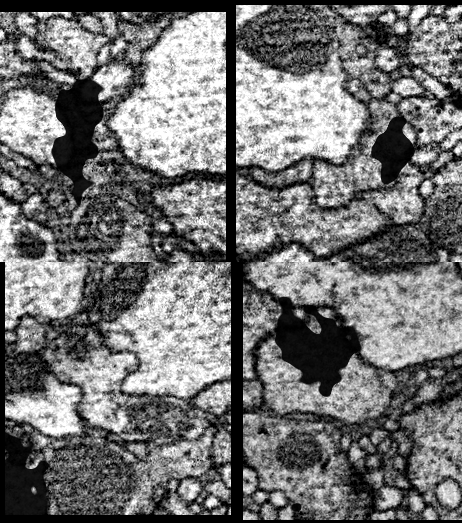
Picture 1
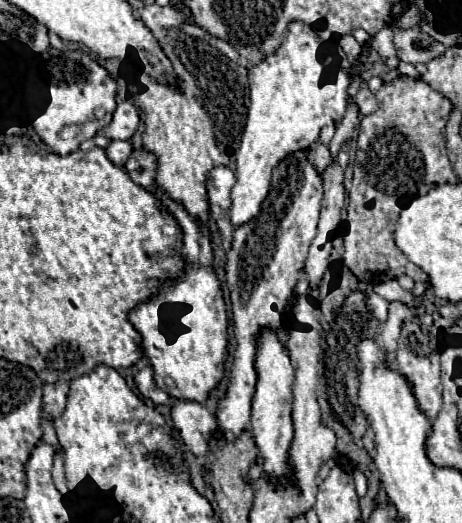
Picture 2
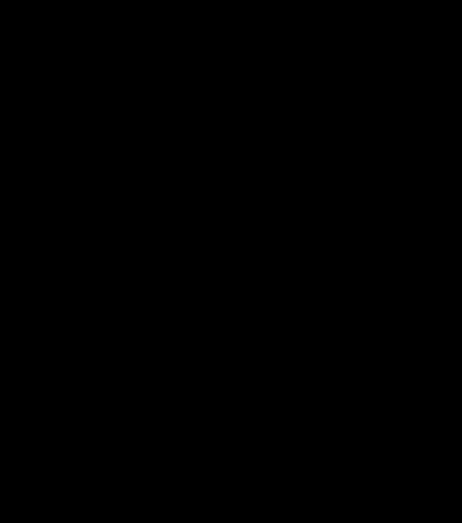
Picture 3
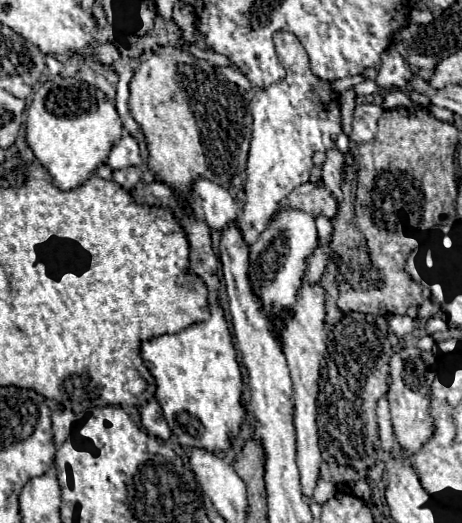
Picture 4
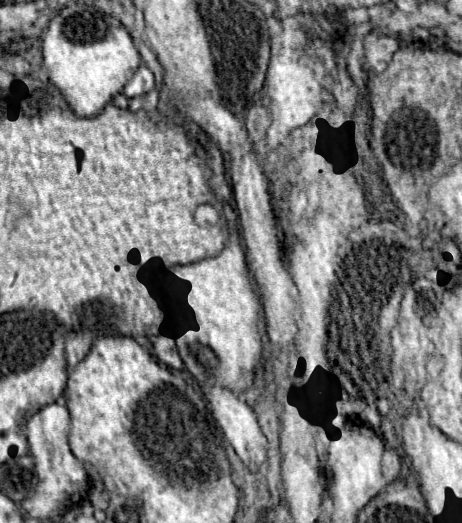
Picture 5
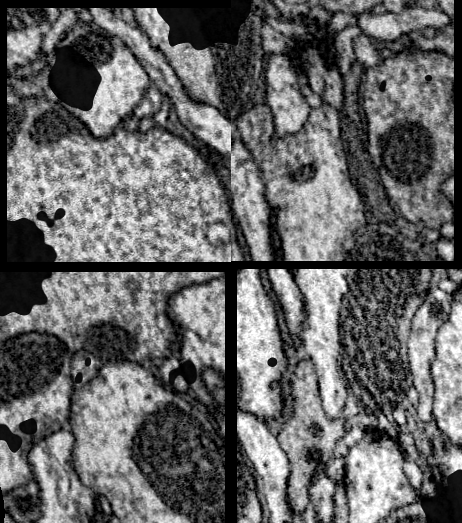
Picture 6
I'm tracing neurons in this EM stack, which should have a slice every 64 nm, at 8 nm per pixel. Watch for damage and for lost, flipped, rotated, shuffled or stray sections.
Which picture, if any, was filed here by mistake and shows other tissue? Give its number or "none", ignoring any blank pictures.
1

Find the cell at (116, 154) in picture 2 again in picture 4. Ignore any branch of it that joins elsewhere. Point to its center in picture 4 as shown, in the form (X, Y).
(127, 179)

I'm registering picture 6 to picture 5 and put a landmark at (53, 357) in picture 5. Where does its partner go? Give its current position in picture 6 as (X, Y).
(58, 382)

